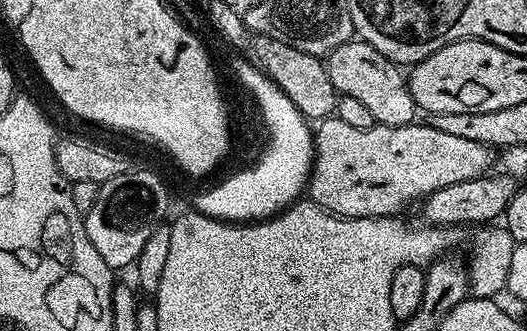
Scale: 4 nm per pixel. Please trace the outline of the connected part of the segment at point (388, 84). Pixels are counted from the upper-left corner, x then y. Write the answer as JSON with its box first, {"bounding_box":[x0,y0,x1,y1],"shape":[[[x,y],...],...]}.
{"bounding_box":[324,39,416,125],"shape":[[[361,39],[345,41],[328,54],[324,64],[328,71],[328,79],[332,79],[335,91],[343,97],[357,99],[364,107],[368,107],[368,112],[374,116],[377,124],[409,125],[415,120],[416,106],[410,94],[407,74],[387,57],[380,55],[380,51],[376,51],[376,47],[372,47],[367,41]]]}

